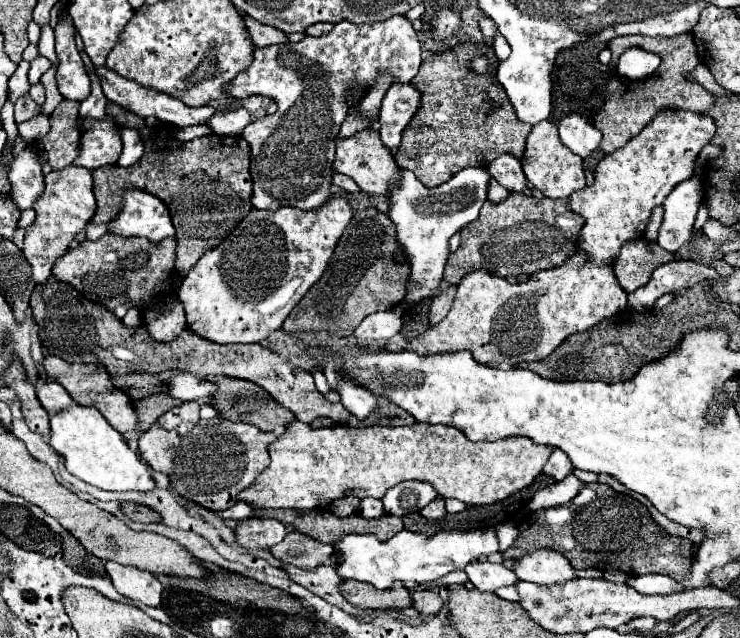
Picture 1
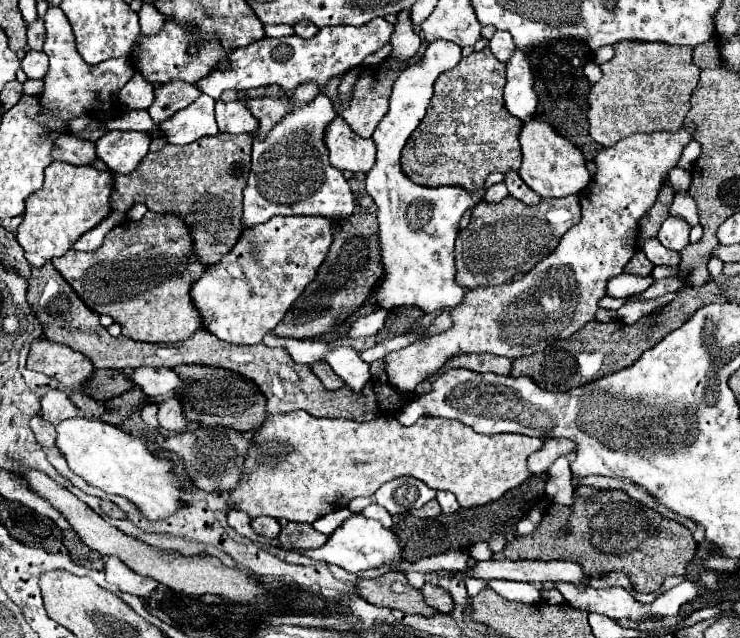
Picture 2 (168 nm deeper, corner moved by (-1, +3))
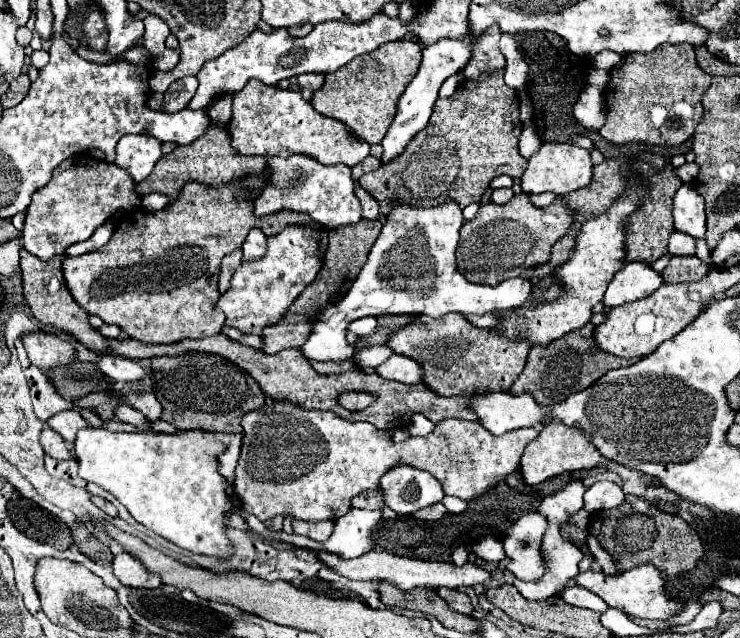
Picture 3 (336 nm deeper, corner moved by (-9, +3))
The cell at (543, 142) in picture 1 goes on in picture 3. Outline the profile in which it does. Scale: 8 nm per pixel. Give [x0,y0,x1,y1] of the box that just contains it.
[521,142,591,196]

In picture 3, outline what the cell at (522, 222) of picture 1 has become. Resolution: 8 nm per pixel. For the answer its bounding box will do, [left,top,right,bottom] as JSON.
[457,192,573,286]

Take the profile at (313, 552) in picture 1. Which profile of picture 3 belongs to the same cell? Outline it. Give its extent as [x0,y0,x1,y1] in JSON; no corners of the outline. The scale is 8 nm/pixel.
[293,520,333,542]

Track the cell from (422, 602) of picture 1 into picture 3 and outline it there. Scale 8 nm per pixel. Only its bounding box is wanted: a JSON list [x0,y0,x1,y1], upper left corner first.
[437,588,473,614]

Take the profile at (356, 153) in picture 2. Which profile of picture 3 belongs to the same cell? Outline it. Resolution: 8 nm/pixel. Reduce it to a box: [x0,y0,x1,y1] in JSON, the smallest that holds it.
[227,80,369,166]

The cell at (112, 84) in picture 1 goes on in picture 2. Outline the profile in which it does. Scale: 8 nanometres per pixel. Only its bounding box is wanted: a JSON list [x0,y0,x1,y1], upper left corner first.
[119,72,155,110]

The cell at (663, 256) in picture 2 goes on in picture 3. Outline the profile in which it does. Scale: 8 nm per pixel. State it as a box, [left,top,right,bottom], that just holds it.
[663,256,709,282]

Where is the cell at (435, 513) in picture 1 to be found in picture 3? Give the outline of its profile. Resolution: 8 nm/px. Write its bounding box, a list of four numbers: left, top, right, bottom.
[413,502,445,522]

